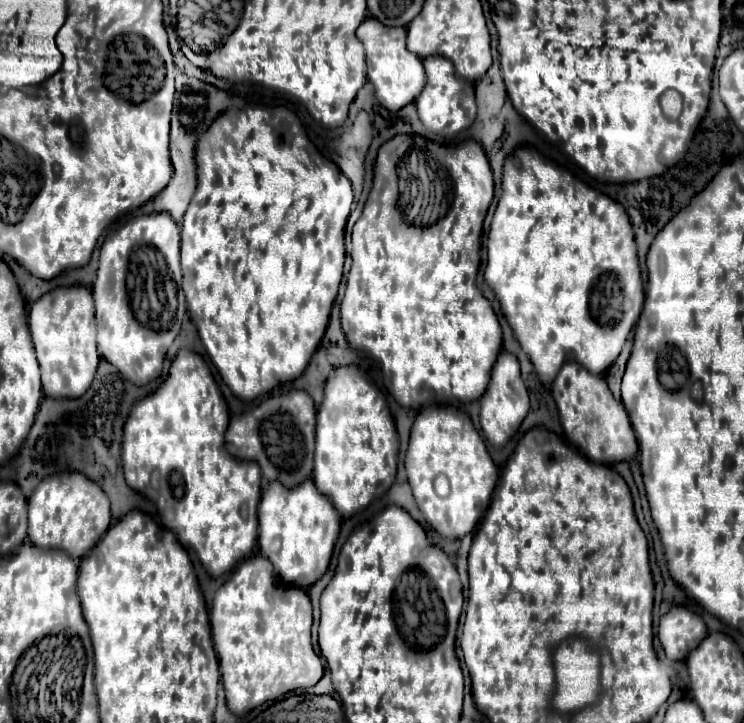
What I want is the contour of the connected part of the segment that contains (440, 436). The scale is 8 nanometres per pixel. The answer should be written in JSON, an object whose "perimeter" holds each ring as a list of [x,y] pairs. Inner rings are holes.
{"perimeter":[[[428,406],[420,410],[412,424],[406,472],[426,522],[446,538],[460,538],[476,528],[490,504],[498,480],[496,464],[492,462],[482,436],[474,428],[470,416],[456,406]],[[438,474],[448,478],[450,492],[446,496],[436,494],[434,480]]]}

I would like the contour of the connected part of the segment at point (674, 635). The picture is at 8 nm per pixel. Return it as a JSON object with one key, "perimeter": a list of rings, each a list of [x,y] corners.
{"perimeter":[[[672,606],[660,618],[658,638],[670,660],[684,660],[688,652],[694,650],[700,644],[700,640],[704,640],[704,636],[704,620],[684,606]]]}

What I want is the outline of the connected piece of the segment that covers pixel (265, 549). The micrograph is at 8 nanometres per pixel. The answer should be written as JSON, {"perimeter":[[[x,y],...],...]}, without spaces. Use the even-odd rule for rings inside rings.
{"perimeter":[[[304,480],[304,484],[298,484],[296,488],[284,488],[284,484],[268,484],[262,492],[262,500],[258,506],[258,544],[260,550],[270,562],[274,564],[274,572],[288,584],[294,584],[298,588],[310,588],[328,568],[330,556],[340,532],[340,516],[328,500],[324,500],[324,494],[316,492],[316,486],[312,480]]]}

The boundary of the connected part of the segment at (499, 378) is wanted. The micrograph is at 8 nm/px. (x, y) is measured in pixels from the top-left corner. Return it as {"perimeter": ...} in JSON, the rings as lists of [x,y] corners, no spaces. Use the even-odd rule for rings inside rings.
{"perimeter":[[[500,352],[496,364],[492,366],[488,388],[486,388],[484,396],[480,398],[480,426],[482,426],[486,440],[492,446],[502,446],[504,442],[508,442],[516,434],[516,430],[518,430],[520,422],[524,420],[528,408],[530,408],[528,390],[524,386],[522,376],[520,376],[518,358],[510,352]]]}

